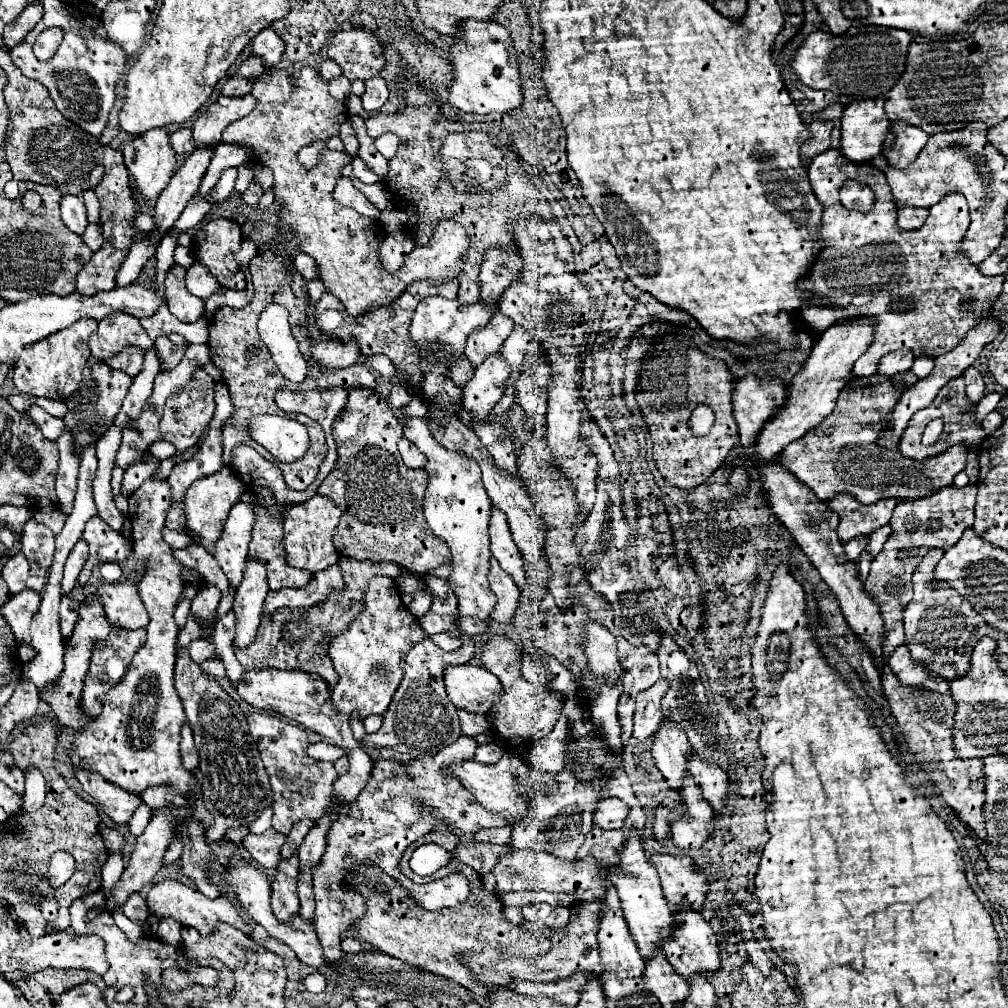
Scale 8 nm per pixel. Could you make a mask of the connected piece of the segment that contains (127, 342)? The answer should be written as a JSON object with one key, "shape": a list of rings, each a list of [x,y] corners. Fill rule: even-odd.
{"shape":[[[114,312],[98,322],[98,330],[90,336],[90,354],[98,360],[118,354],[126,346],[138,346],[142,350],[156,350],[150,336],[140,326],[138,318]]]}

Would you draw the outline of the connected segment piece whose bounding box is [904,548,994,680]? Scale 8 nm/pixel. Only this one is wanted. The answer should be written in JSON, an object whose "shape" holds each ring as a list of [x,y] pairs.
{"shape":[[[942,548],[930,550],[914,572],[914,578],[912,578],[914,598],[904,610],[906,646],[910,648],[916,660],[926,662],[928,672],[944,676],[946,680],[956,680],[968,672],[970,656],[980,636],[994,636],[994,634],[990,634],[988,630],[992,626],[988,626],[988,622],[982,620],[982,616],[978,616],[976,608],[972,608],[972,604],[964,600],[964,596],[960,596],[952,586],[948,584],[930,586],[930,582],[934,582],[934,576],[932,576],[934,568],[942,556],[944,556]]]}

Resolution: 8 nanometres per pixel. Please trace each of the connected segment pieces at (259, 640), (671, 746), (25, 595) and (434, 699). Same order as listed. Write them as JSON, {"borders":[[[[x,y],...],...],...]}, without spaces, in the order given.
{"borders":[[[[340,558],[342,572],[346,574],[346,590],[342,594],[332,594],[320,608],[304,608],[304,610],[278,610],[272,616],[264,616],[256,634],[256,640],[244,650],[234,648],[238,662],[246,670],[256,668],[278,668],[278,670],[300,670],[322,676],[330,686],[338,684],[338,674],[328,660],[326,644],[330,636],[340,634],[354,616],[364,608],[364,592],[368,588],[368,580],[376,574],[396,578],[400,576],[400,568],[392,562],[370,562],[370,560],[348,560]]],[[[662,720],[660,732],[652,744],[652,756],[668,782],[668,788],[680,790],[682,778],[688,772],[688,760],[692,756],[692,746],[686,738],[686,732],[670,720]]],[[[22,590],[22,592],[14,594],[8,600],[8,604],[4,604],[4,608],[2,608],[4,618],[8,620],[14,636],[20,644],[30,644],[30,620],[36,614],[38,606],[40,606],[40,594]]],[[[430,638],[420,640],[402,662],[404,678],[388,706],[382,728],[374,734],[366,734],[362,738],[362,744],[370,750],[392,748],[396,752],[410,754],[416,758],[422,754],[436,756],[442,748],[456,742],[460,736],[460,722],[458,722],[456,706],[446,696],[442,674],[448,664],[468,664],[472,660],[474,652],[476,652],[474,640],[468,642],[462,638],[462,646],[454,652],[442,650]]]]}

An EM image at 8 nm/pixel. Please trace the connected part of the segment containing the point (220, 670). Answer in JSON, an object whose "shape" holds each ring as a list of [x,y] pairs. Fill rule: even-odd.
{"shape":[[[210,658],[210,660],[202,662],[200,666],[204,668],[204,672],[208,672],[210,676],[214,676],[216,680],[220,680],[220,678],[226,676],[226,668],[224,668],[224,664],[222,664],[220,658]]]}

